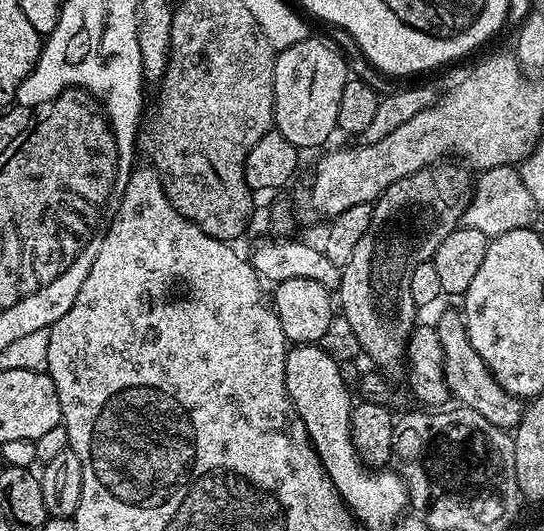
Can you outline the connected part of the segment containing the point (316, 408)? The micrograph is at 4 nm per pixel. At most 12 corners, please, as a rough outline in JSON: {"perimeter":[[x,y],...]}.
{"perimeter":[[317,344],[285,353],[285,385],[334,483],[385,480],[353,444],[354,397]]}

